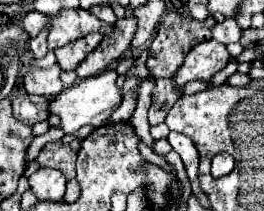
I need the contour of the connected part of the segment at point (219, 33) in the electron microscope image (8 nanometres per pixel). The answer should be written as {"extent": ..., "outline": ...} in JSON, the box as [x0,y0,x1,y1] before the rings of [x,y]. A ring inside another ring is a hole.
{"extent":[212,19,242,45],"outline":[[[224,19],[222,23],[216,23],[212,27],[212,37],[224,45],[228,43],[236,43],[242,35],[242,29],[238,27],[238,23],[234,19]]]}

